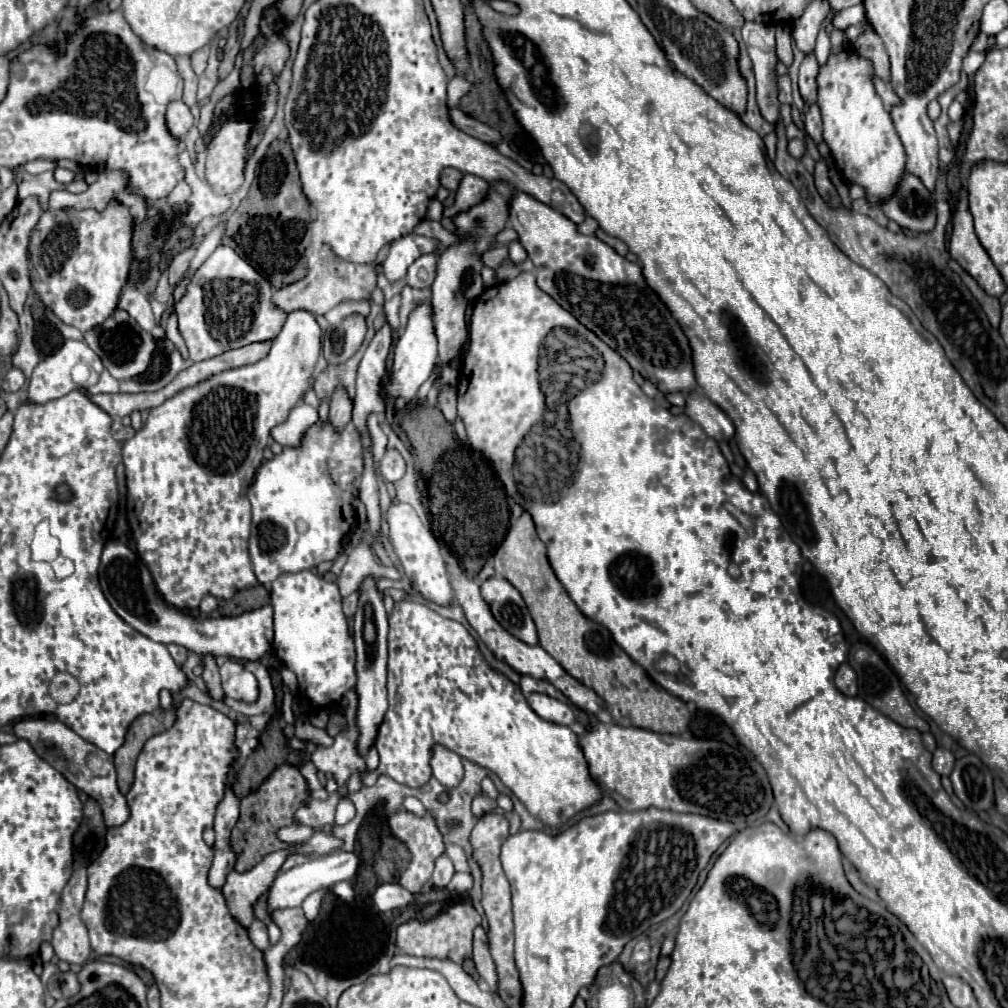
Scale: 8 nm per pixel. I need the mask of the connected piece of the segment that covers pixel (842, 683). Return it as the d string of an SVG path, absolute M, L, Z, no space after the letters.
M844 662L844 664L838 668L834 682L836 682L836 688L838 688L842 694L846 694L846 696L856 696L856 690L858 690L858 686L856 686L856 674L854 674L854 670L850 668L850 664Z

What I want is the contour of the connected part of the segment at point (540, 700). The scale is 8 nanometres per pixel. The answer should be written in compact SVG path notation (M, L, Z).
M528 694L528 704L540 718L548 722L564 724L564 726L572 726L576 722L576 714L568 704L550 698L546 694Z

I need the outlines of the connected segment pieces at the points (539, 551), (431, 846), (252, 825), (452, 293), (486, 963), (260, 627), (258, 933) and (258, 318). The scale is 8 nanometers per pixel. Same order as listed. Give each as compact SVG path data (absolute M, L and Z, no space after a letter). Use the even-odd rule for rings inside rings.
M524 512L518 522L510 528L506 540L494 554L494 570L498 576L506 578L524 598L534 624L538 628L540 646L578 682L592 688L602 700L604 708L610 712L612 722L618 726L638 726L662 734L682 734L688 728L690 712L688 706L668 694L662 686L654 684L650 676L638 666L610 636L610 632L588 620L572 602L566 588L560 584L552 572L546 546L536 534L534 522L528 512Z
M400 808L400 810L390 812L390 814L386 816L386 824L388 824L388 828L390 828L390 834L392 834L396 840L404 842L404 844L412 850L412 862L410 862L408 868L400 874L398 882L400 882L406 890L418 894L418 892L422 890L422 886L430 880L432 870L434 870L434 862L436 862L436 860L444 854L444 850L446 850L444 840L442 840L442 834L440 834L440 830L438 830L438 826L436 826L436 818L434 818L432 814L414 816L412 812Z
M284 764L284 766L276 768L272 772L272 776L256 790L256 794L252 792L246 798L242 798L242 802L240 802L240 820L232 830L232 848L238 854L238 862L236 862L238 872L248 872L266 854L270 854L274 850L294 846L294 844L286 844L286 842L278 840L276 832L284 826L296 824L294 814L300 806L304 806L308 802L308 798L310 798L310 790L308 790L306 778L300 774L300 770L296 766L290 766L290 764Z
M496 180L490 184L488 194L478 204L470 206L466 212L458 212L456 216L452 216L454 234L458 236L458 242L444 248L438 256L438 268L436 268L436 278L432 282L432 300L430 300L440 366L448 366L454 358L460 356L462 348L468 344L470 330L466 324L466 308L470 300L474 300L484 292L484 282L480 274L484 268L482 254L492 250L496 236L506 228L510 202L514 194L518 194L518 188L510 180Z
M478 926L474 930L474 964L478 974L488 982L490 992L498 996L498 974L496 974L496 964L492 960L490 954L490 944L488 944L488 936L484 932L482 926Z
M108 542L100 562L100 586L114 612L146 638L160 644L180 644L200 656L230 656L258 660L272 646L272 606L262 606L254 612L244 612L234 618L192 618L176 608L170 608L152 584L146 564L122 542Z
M258 919L248 928L250 930L250 940L254 942L254 946L258 946L260 950L268 948L268 932L267 926Z
M218 246L212 256L192 274L186 294L174 304L178 328L194 362L212 358L230 348L250 342L272 340L286 322L286 314L270 302L272 286L230 246Z

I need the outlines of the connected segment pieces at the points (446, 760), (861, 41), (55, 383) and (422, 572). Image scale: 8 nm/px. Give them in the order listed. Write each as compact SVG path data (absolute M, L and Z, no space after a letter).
M434 744L430 766L432 766L432 776L444 786L456 786L464 776L460 756L442 744Z
M866 30L860 34L860 38L856 40L856 52L866 58L868 62L872 62L874 66L874 74L880 76L884 82L888 82L890 78L890 62L888 62L888 52L882 44L882 40L878 38L878 34L874 30Z
M66 340L64 346L56 354L44 358L34 368L34 374L32 374L30 384L28 384L26 402L28 404L46 404L48 400L62 398L62 396L66 396L72 390L88 390L90 386L94 386L98 382L102 370L104 370L104 366L102 366L98 354L86 342Z
M392 502L390 508L386 510L386 522L390 528L390 538L394 544L394 550L402 562L402 568L406 576L410 578L412 586L422 594L422 598L436 602L436 604L450 604L452 602L452 586L450 586L450 576L446 570L446 564L440 556L440 546L434 538L434 534L422 524L418 514L410 504L402 502Z

